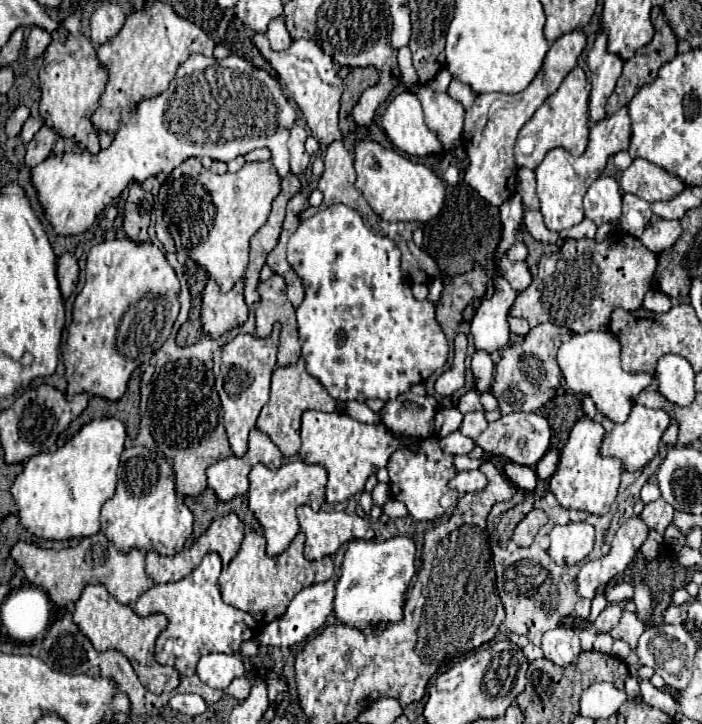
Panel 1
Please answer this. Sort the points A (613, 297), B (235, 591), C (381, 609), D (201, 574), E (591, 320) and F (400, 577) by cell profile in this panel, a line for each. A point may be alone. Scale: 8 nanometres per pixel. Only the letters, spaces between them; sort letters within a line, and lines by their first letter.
A E
B
C F
D

